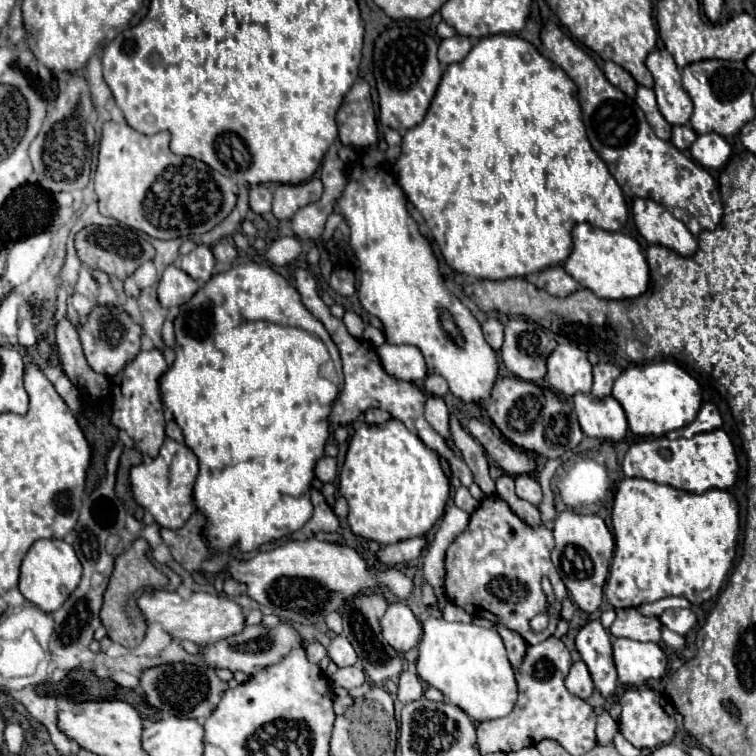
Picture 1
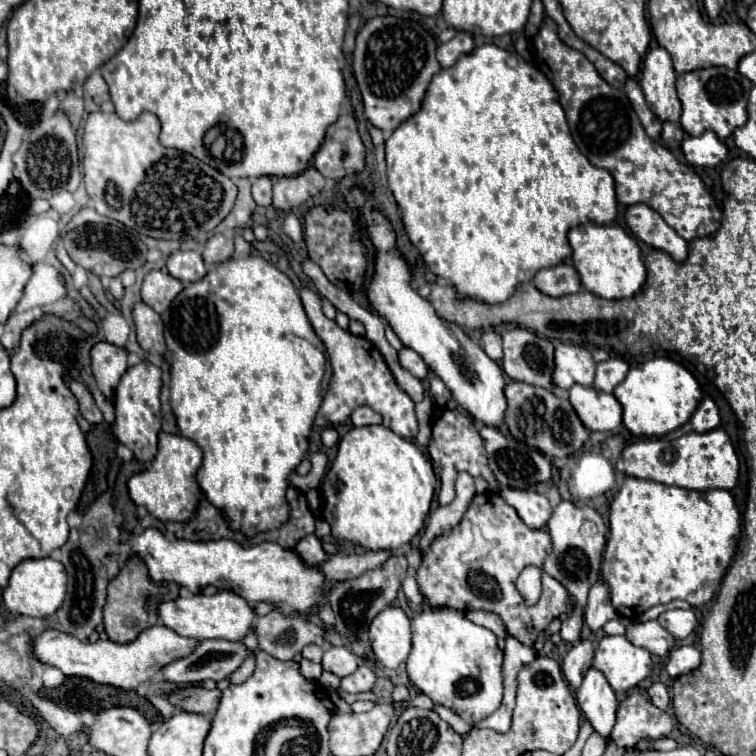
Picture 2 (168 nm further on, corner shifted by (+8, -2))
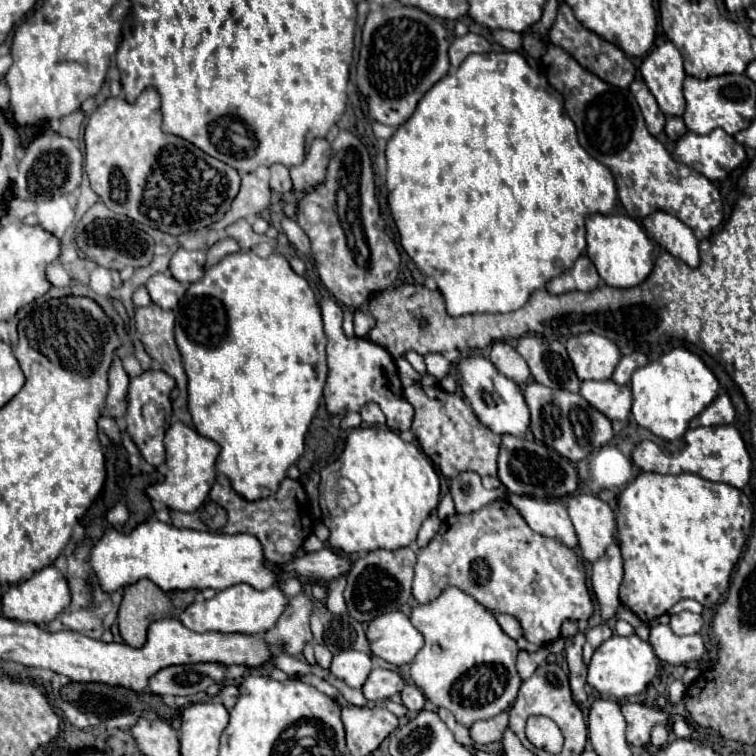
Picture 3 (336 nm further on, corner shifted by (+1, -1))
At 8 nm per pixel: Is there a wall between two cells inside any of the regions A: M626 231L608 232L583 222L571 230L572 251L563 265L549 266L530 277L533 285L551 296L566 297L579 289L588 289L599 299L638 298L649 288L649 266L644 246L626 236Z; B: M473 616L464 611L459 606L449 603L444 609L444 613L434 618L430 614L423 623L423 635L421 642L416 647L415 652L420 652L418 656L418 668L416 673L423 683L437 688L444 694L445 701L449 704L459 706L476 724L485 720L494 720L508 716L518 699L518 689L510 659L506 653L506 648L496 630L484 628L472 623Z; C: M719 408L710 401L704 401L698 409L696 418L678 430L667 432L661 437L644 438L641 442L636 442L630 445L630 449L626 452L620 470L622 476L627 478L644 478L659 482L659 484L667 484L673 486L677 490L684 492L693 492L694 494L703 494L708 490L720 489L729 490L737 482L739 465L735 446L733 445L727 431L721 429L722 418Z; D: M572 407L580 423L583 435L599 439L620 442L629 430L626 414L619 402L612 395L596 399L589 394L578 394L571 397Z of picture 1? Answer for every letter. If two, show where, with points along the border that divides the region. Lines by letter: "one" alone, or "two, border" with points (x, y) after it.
A: two, border (563, 265), (563, 269), (581, 288)
B: two, border (441, 614), (448, 621), (471, 623)
C: two, border (720, 429), (701, 431), (690, 437), (670, 439), (665, 436)
D: one

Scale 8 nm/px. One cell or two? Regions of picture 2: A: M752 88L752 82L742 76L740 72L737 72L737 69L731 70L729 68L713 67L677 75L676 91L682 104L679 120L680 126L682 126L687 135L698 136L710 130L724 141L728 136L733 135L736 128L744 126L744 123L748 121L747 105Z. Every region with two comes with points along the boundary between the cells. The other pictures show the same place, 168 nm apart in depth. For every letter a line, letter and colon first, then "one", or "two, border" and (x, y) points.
A: one

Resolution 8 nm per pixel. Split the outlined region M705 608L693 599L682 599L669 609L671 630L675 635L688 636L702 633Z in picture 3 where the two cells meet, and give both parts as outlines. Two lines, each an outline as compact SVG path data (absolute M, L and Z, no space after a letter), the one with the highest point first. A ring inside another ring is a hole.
M682 599L676 605L673 605L671 609L669 609L668 614L671 616L679 613L680 611L689 611L690 613L703 614L706 610L701 606L701 603L698 603L698 601L693 599Z
M680 611L670 616L671 630L675 635L688 636L702 633L701 625L703 625L703 614L690 613L689 611Z

